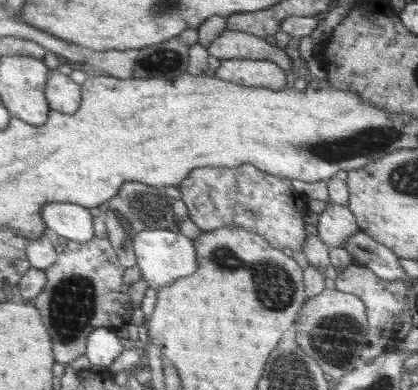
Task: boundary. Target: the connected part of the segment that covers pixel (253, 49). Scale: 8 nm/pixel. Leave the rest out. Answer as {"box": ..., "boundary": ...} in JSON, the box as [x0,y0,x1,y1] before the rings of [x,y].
{"box":[207,30,293,72],"boundary":[[[225,30],[209,47],[207,53],[220,60],[235,59],[263,59],[274,61],[275,64],[293,72],[293,64],[289,56],[276,46],[271,46],[264,39],[243,32]]]}

